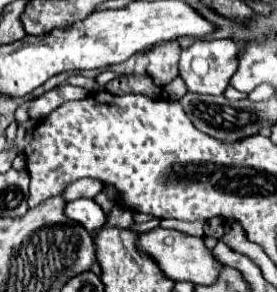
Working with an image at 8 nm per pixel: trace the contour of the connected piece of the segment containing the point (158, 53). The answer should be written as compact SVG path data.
M176 42L156 44L148 52L146 72L158 88L168 86L178 76L178 60L180 60L180 46Z

